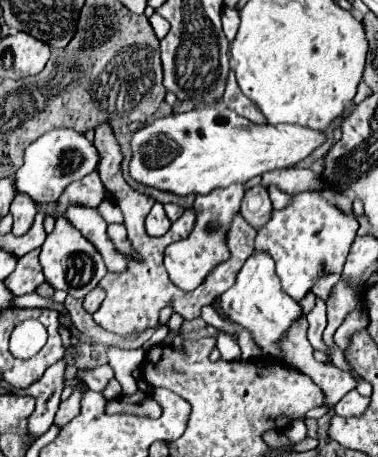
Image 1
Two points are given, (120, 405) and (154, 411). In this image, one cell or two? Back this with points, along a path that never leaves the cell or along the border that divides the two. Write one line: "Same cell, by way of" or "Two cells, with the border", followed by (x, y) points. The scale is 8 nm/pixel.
Same cell, by way of (137, 410)

